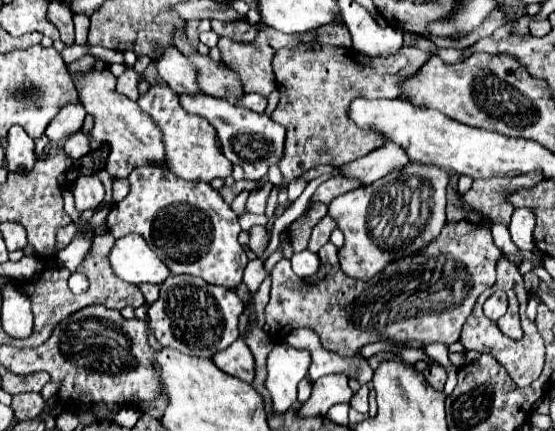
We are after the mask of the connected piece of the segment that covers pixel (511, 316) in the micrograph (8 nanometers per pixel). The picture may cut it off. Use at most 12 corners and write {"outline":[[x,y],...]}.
{"outline":[[509,291],[509,309],[497,321],[503,333],[517,335],[519,303]]}

